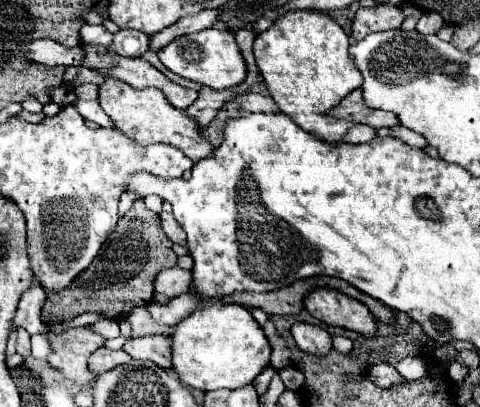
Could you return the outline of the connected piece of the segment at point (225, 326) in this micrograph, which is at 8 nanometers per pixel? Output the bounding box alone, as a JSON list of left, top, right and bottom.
[171,303,271,389]

